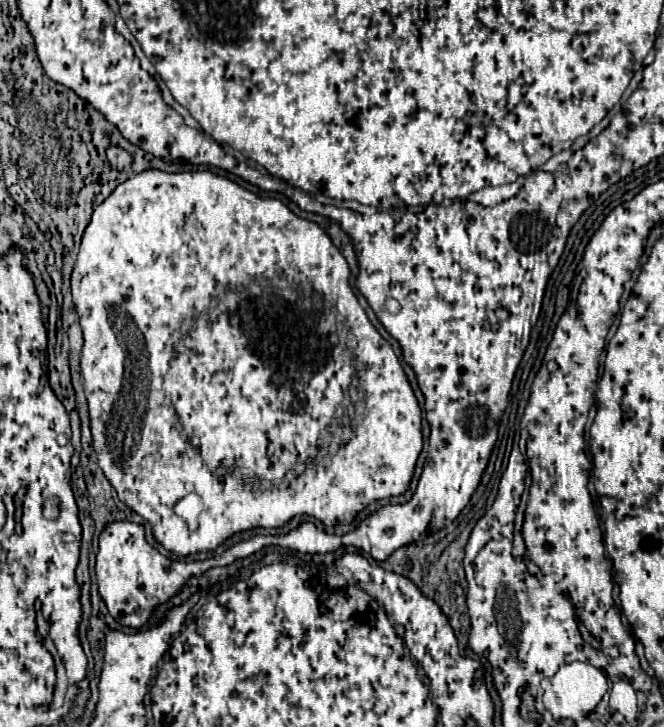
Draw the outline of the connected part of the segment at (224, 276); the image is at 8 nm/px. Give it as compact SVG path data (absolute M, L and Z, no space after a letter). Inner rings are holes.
M150 168L118 184L118 188L102 204L94 208L92 220L86 226L84 236L82 236L78 262L72 272L72 298L74 298L74 306L76 306L80 326L84 332L80 368L81 377L84 378L84 392L90 406L90 426L92 426L92 438L94 438L92 446L98 456L98 466L102 468L104 476L118 492L118 498L128 508L132 508L138 516L150 522L154 538L166 550L182 558L196 552L210 552L210 550L216 550L226 538L238 532L246 532L250 528L282 528L294 516L304 516L304 514L324 522L326 526L350 524L372 502L400 496L408 490L410 480L414 476L416 460L422 452L422 410L416 404L414 390L402 370L398 356L392 352L392 346L370 324L364 308L360 306L350 286L346 288L348 278L350 278L350 266L346 258L316 222L298 218L280 200L260 198L254 192L244 190L242 186L238 186L236 182L228 178L212 174L210 170L168 174L168 172ZM258 276L266 276L268 282L252 282ZM338 312L344 314L348 320L343 329L346 346L338 332ZM184 320L190 320L190 328L186 330L184 338L174 342L174 356L168 362L168 334L172 334L172 330L178 332L184 326ZM350 355L357 355L358 370L360 370L358 376L362 380L360 390L364 390L364 400L356 402L356 418L352 418L352 422L348 416L348 406L350 406L348 386L350 386L350 380L356 376L356 366ZM350 424L352 424L352 440L344 448L340 448L334 456L332 454L322 456L324 438L330 426L350 428ZM300 464L306 470L296 474L296 468ZM254 478L266 482L262 486L264 490L252 486ZM280 482L290 482L290 486L278 488ZM190 492L200 494L204 500L204 510L200 514L200 524L196 530L190 530L186 520L174 514L174 504Z

